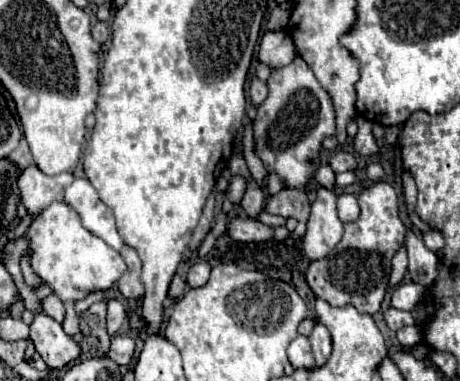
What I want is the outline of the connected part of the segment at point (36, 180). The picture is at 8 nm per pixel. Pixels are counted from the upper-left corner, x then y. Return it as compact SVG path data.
M31 164L21 172L21 176L17 180L17 186L19 186L21 202L25 204L25 208L29 212L37 214L45 206L49 206L51 202L61 202L65 186L69 182L73 182L71 172L63 172L63 174L57 174L57 176L47 176L35 164Z

